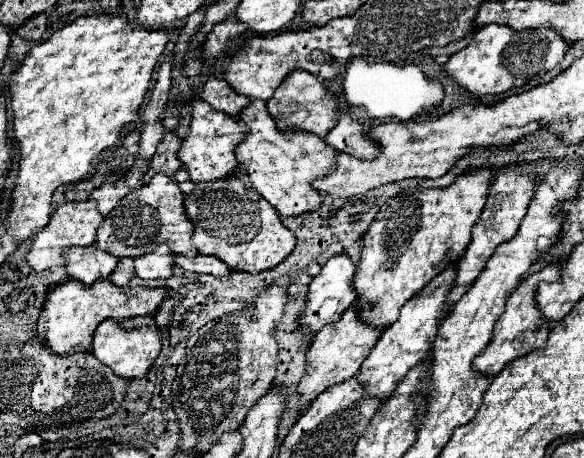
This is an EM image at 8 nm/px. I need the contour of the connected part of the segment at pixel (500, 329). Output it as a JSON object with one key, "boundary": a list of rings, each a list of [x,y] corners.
{"boundary":[[[565,258],[559,260],[559,262],[549,264],[547,268],[543,266],[539,272],[531,274],[527,280],[523,280],[509,294],[509,298],[505,302],[505,312],[499,318],[499,322],[495,324],[495,336],[491,336],[491,344],[487,344],[487,352],[481,352],[475,358],[475,372],[483,372],[483,376],[497,376],[507,362],[511,362],[511,360],[515,360],[519,356],[525,356],[525,354],[533,352],[535,348],[539,348],[539,346],[543,346],[547,342],[547,336],[549,336],[553,324],[543,320],[533,296],[535,296],[537,282],[555,282],[555,280],[561,278],[561,264],[563,262],[565,262]]]}

